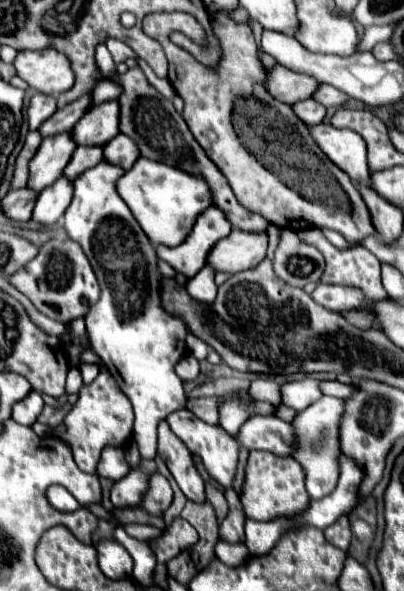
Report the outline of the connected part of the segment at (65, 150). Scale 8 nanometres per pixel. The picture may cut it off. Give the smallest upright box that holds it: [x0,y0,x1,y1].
[28,132,76,192]

